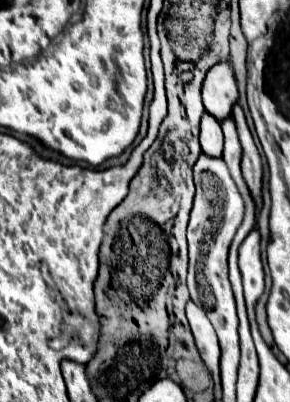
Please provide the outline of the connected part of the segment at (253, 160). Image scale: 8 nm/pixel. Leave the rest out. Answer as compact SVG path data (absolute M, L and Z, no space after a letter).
M241 104L233 106L233 120L239 132L239 140L243 146L243 158L241 158L241 172L245 178L245 184L251 192L253 204L255 204L255 212L259 216L261 208L263 208L263 162L259 156L259 150L255 146L255 140L251 136L251 130L247 126L245 120L245 112L241 108Z

